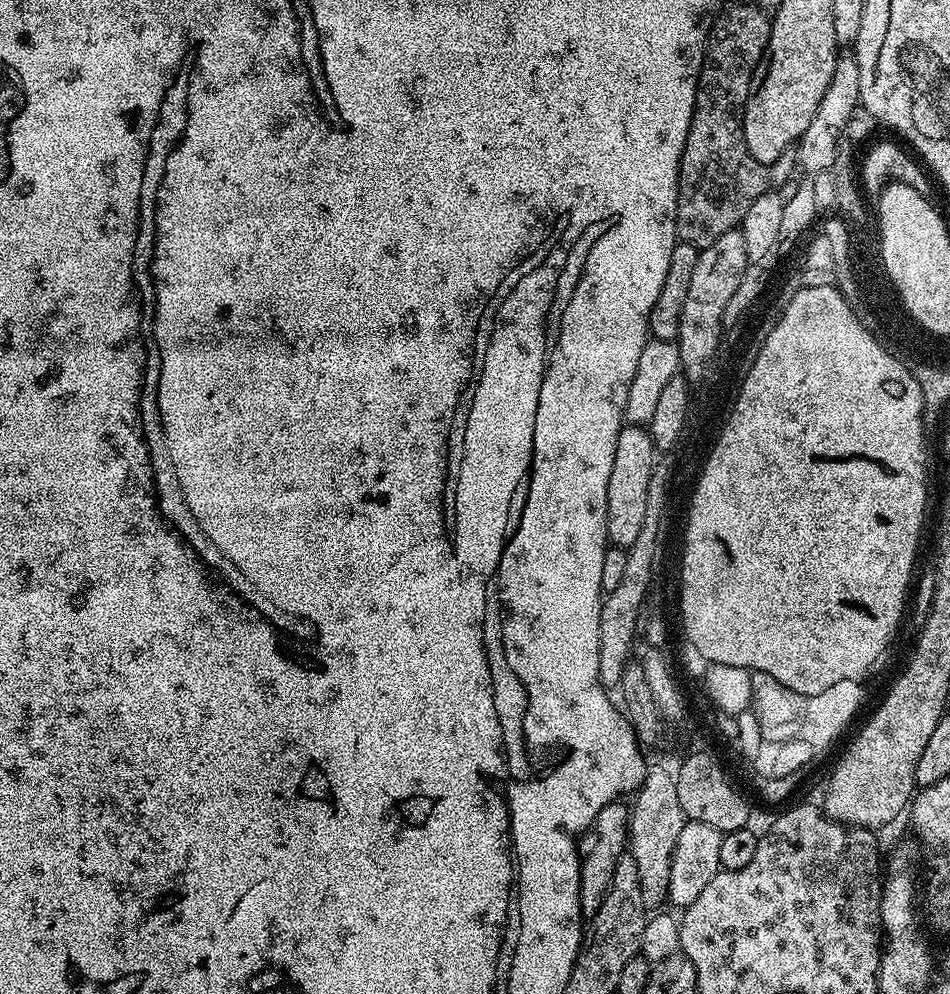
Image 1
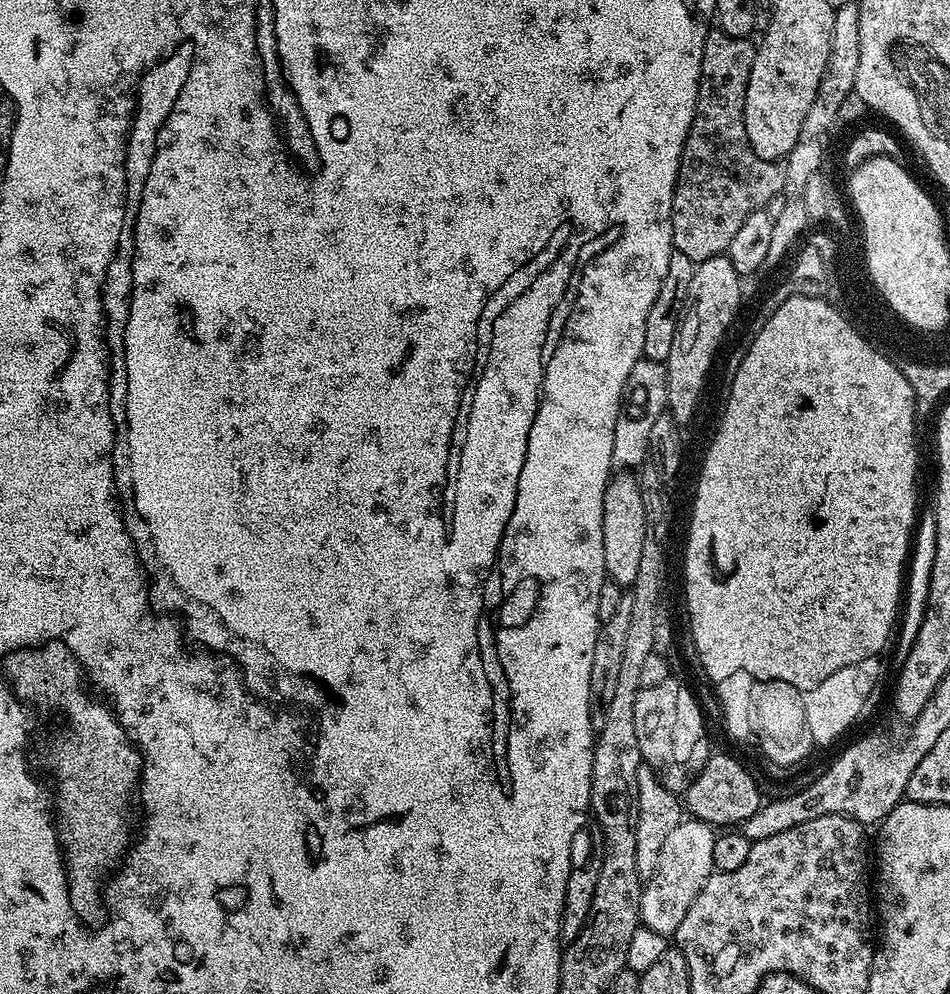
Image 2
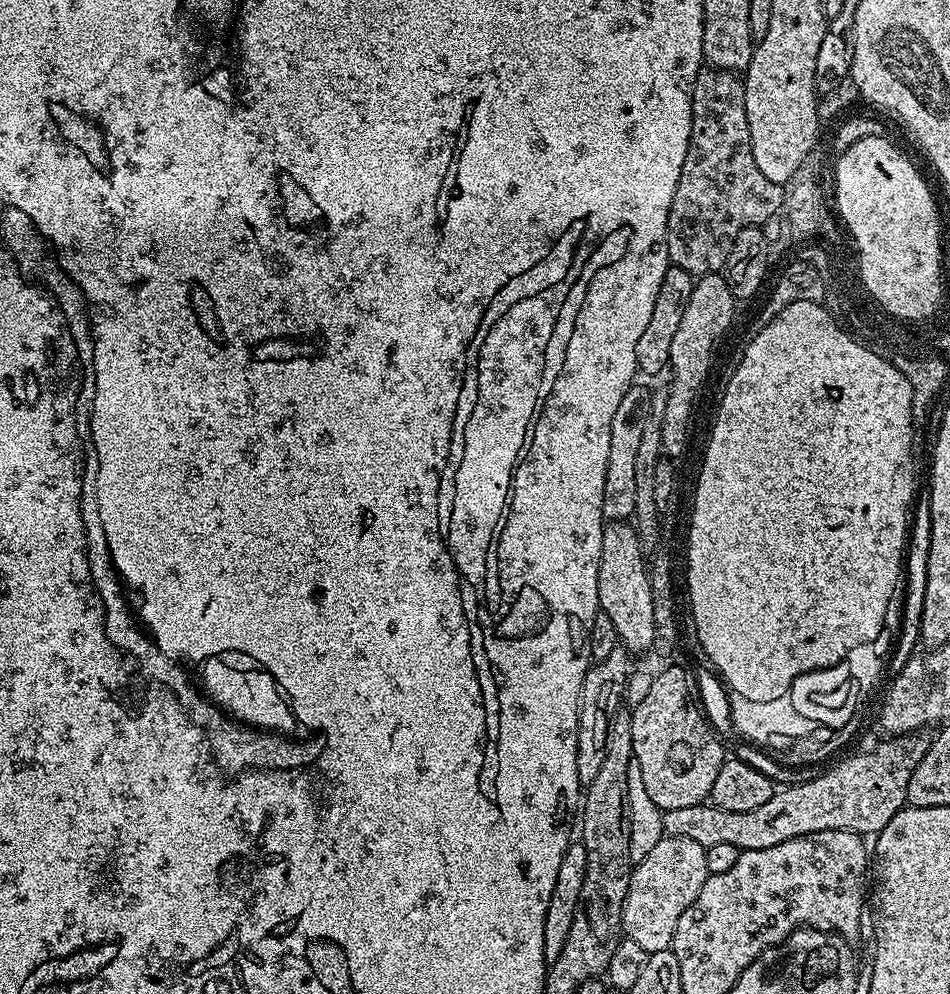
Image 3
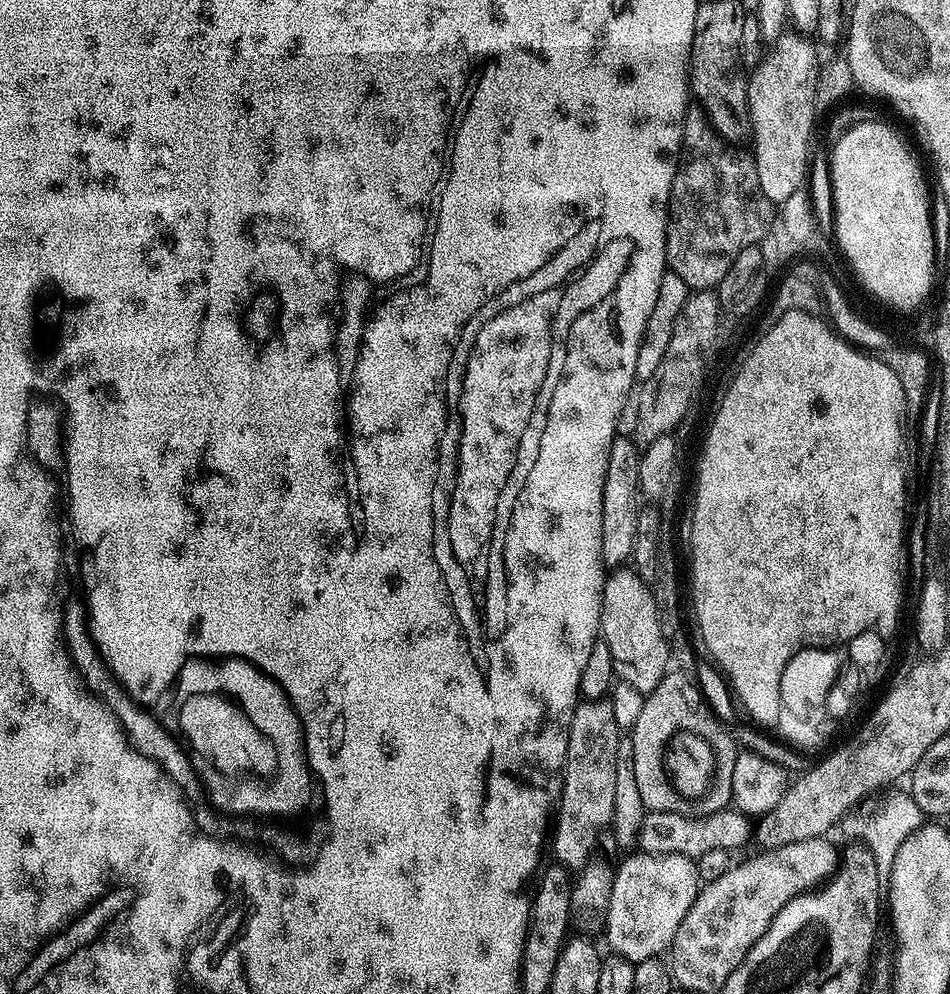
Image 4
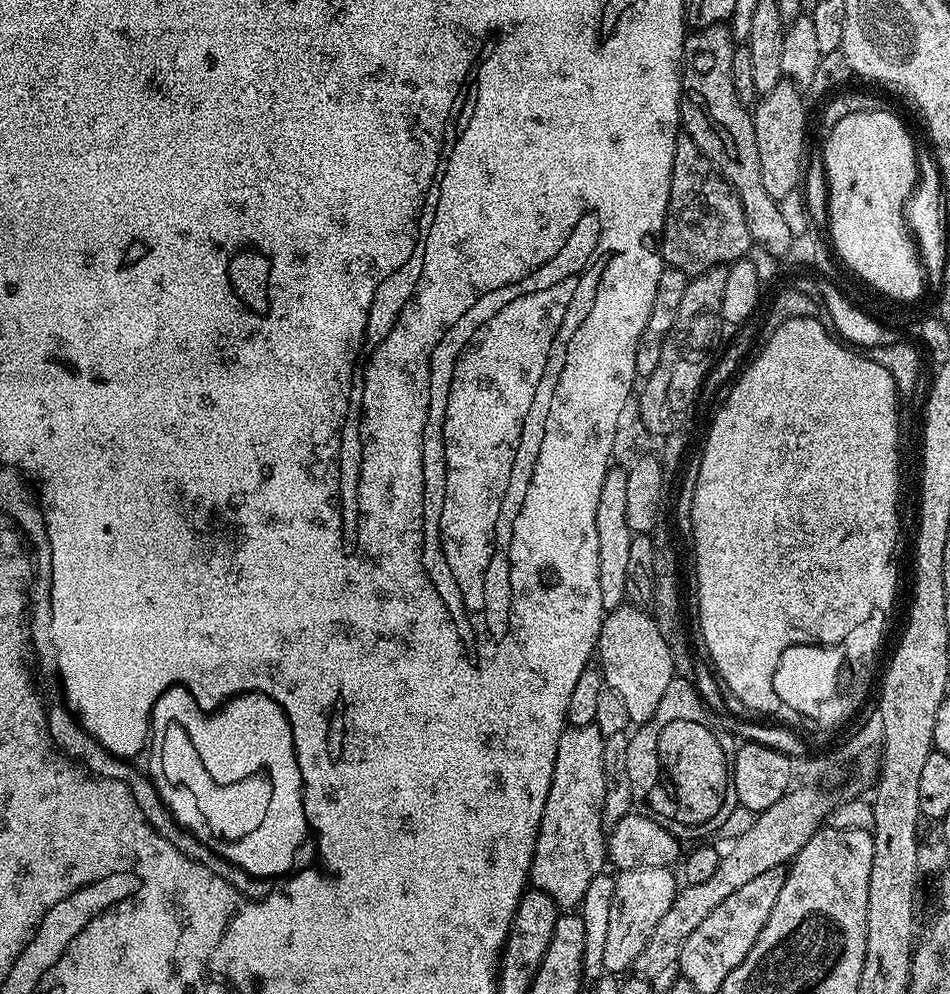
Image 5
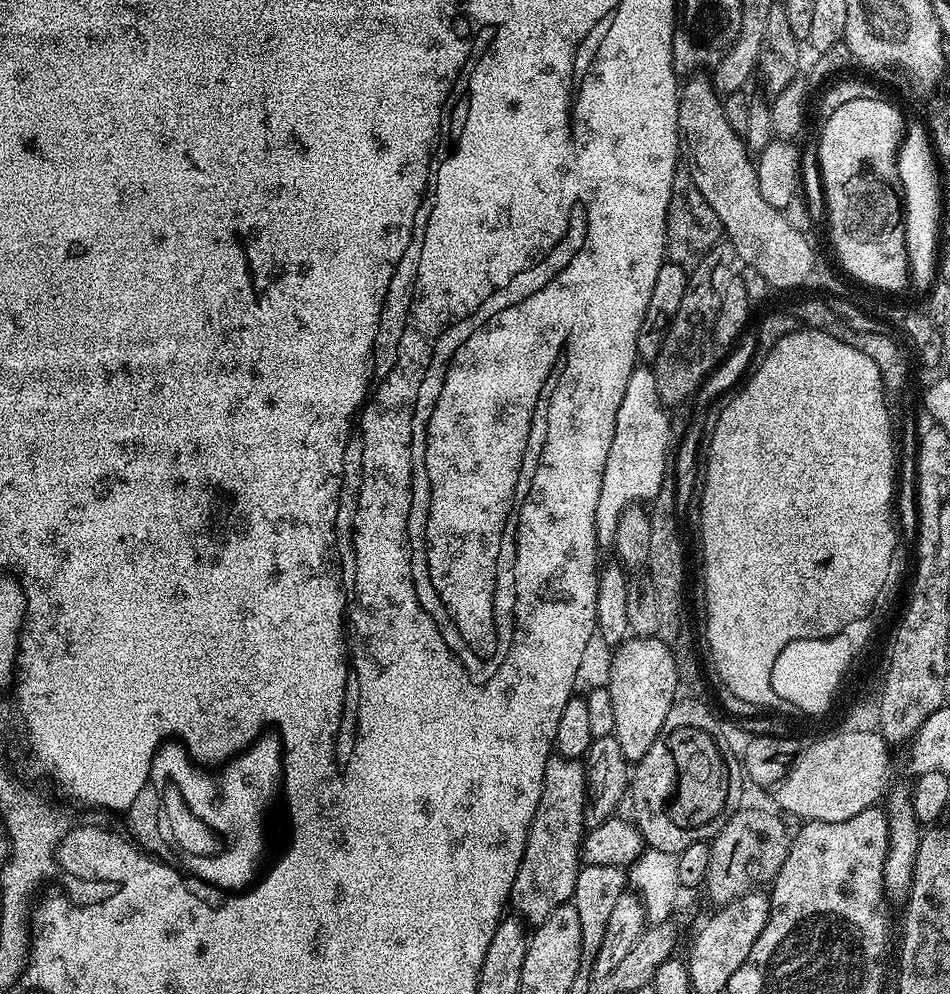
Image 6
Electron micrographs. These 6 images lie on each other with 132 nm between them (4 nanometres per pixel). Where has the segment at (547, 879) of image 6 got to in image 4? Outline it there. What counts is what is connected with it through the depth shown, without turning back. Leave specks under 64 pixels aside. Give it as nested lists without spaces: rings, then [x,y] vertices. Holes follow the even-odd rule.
[[[581,699],[570,722],[570,738],[564,763],[564,781],[560,799],[554,809],[554,831],[550,848],[556,851],[555,859],[569,870],[579,870],[593,859],[600,835],[612,823],[614,814],[614,774],[622,730],[614,722],[611,699]]]

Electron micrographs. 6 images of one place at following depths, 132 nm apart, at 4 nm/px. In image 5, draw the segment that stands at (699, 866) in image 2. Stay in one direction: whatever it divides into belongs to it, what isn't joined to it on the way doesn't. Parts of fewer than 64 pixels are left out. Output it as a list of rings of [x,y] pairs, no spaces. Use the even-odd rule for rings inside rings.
[[[635,868],[629,872],[620,872],[615,877],[613,905],[610,906],[610,924],[602,957],[605,973],[627,973],[638,958],[638,954],[642,954],[650,934],[654,934],[654,926],[658,926],[662,914],[670,910],[676,897],[678,880],[675,875],[672,877],[672,874],[667,868]]]

